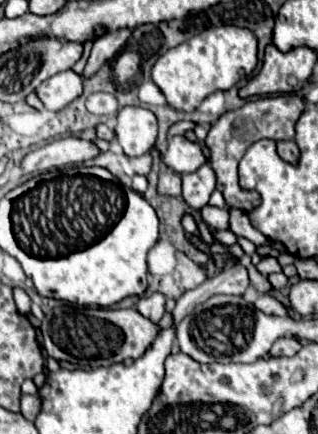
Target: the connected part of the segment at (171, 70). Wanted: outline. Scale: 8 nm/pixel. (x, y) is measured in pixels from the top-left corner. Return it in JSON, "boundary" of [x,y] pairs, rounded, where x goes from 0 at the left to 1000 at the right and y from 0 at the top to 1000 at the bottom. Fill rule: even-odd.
{"boundary":[[[733,58],[657,60],[607,90],[506,127],[475,159],[475,182],[519,219],[525,242],[563,256],[613,256],[651,219],[676,210],[714,210],[745,187],[777,182],[796,168],[802,150],[808,150],[808,90],[783,67]]]}

